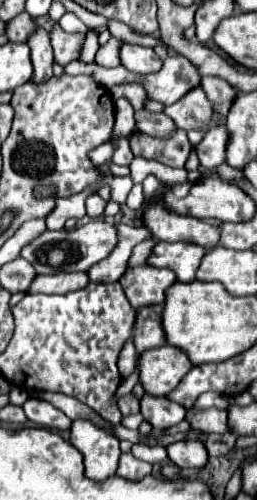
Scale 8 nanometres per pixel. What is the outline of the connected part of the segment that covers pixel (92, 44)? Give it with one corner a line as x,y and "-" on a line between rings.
92,31
92,33
86,35
86,41
84,41
84,47
82,47
82,53
80,53
78,61
82,61
82,63
92,63
96,51
98,51
98,35

